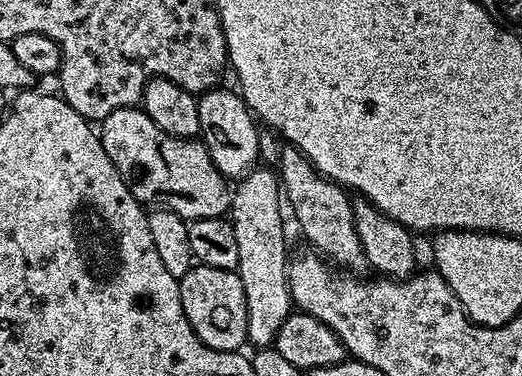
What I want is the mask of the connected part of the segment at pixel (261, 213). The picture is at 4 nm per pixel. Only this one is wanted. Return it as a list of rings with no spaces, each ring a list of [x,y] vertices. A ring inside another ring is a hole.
[[[259,166],[241,176],[232,191],[229,218],[236,233],[236,246],[240,253],[237,273],[244,285],[244,297],[248,309],[247,340],[255,348],[269,348],[280,331],[281,325],[292,312],[288,254],[286,255],[286,231],[282,228],[284,192],[273,170]]]

